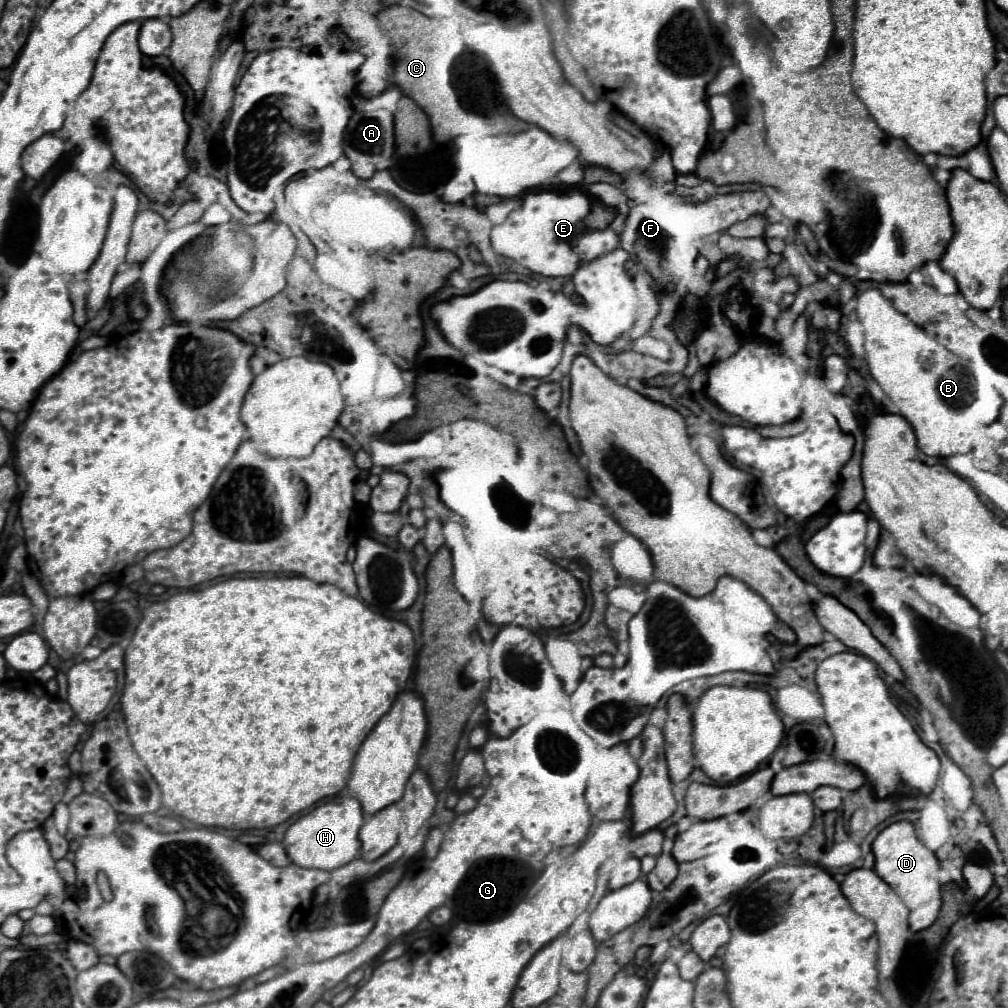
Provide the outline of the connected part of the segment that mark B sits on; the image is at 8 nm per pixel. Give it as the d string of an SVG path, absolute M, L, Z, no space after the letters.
M870 287L856 297L856 315L864 327L870 375L898 407L898 415L914 429L918 449L928 457L970 453L976 429L992 425L1000 417L1000 397L980 397L970 371L918 325L898 313L878 289Z

